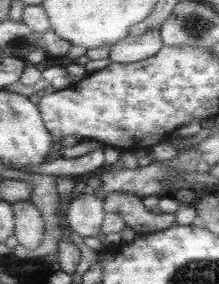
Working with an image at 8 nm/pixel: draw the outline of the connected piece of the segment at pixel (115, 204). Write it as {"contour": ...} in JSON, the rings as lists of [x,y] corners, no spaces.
{"contour":[[[113,191],[104,200],[105,214],[118,214],[125,225],[133,228],[136,233],[151,233],[175,225],[174,215],[154,215],[143,205],[143,199],[133,193]]]}

